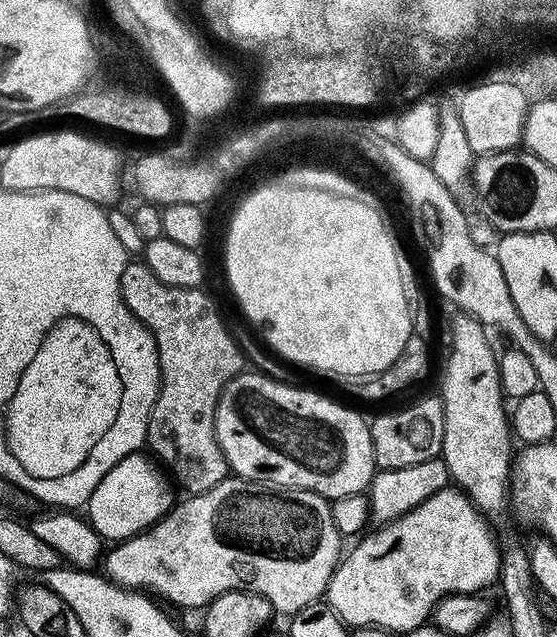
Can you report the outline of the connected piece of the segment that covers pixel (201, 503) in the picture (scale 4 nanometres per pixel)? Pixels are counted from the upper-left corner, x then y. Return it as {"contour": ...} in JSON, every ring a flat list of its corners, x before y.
{"contour":[[235,476,226,477,218,484,214,484,214,488,210,488,201,494,185,497,185,499,185,502,177,501,163,518,160,518,153,526,148,527,144,533,136,534,132,538,125,538,123,542,115,543,111,547,113,550,110,551,111,549,109,549,103,555,102,567,104,566,105,570,103,570,103,573,109,582,115,582,117,586,127,588,133,592,147,592,157,599,169,598,176,606,200,606,200,608,207,607,216,597,220,597,224,593,232,593,235,590,248,591,265,597,277,615,285,614,285,616,294,615,302,608,306,608,306,604,321,601,325,597,332,574,336,567,340,565,342,557,342,549,340,550,342,535,338,532,338,528,334,528,329,499,309,490,269,488,263,482,247,482,245,478]]}

